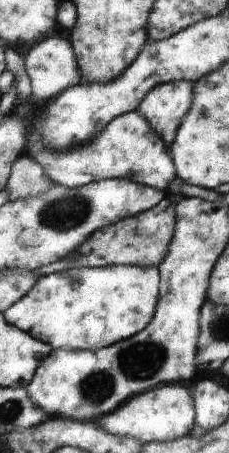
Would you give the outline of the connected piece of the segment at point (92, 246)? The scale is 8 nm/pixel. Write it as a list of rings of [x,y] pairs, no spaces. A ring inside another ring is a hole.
[[[167,196],[155,208],[108,225],[85,240],[69,255],[73,257],[71,268],[101,268],[107,265],[158,266],[167,258],[168,249],[175,239],[175,231],[176,201]]]

